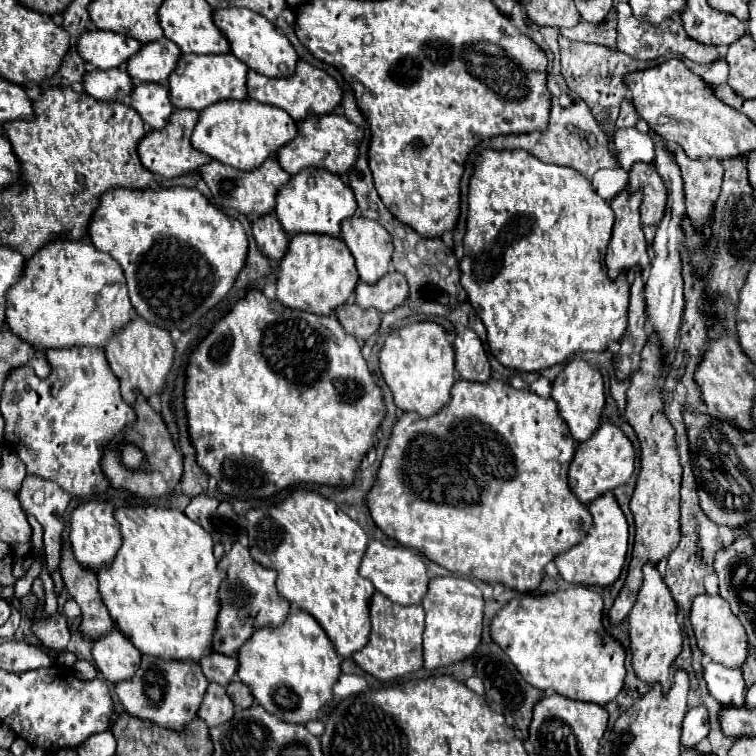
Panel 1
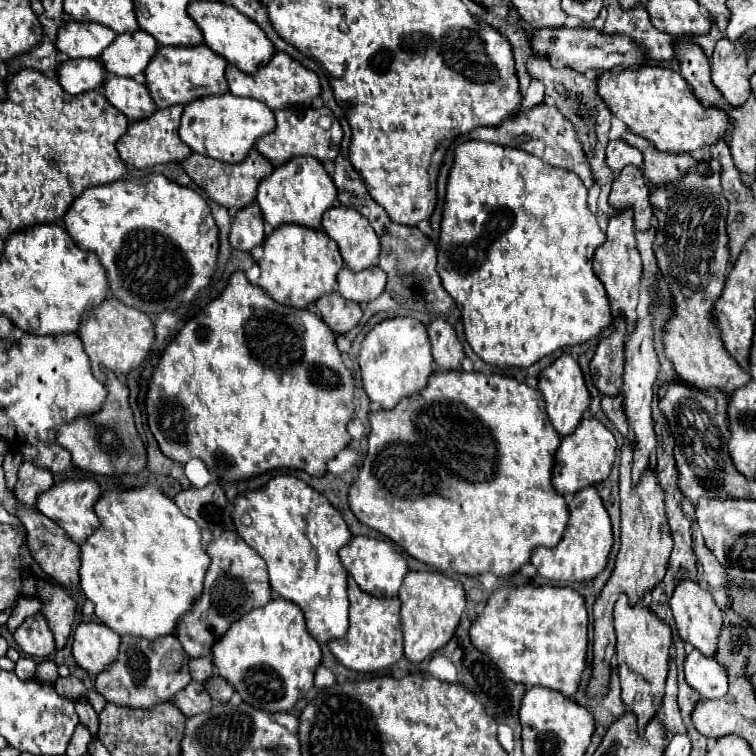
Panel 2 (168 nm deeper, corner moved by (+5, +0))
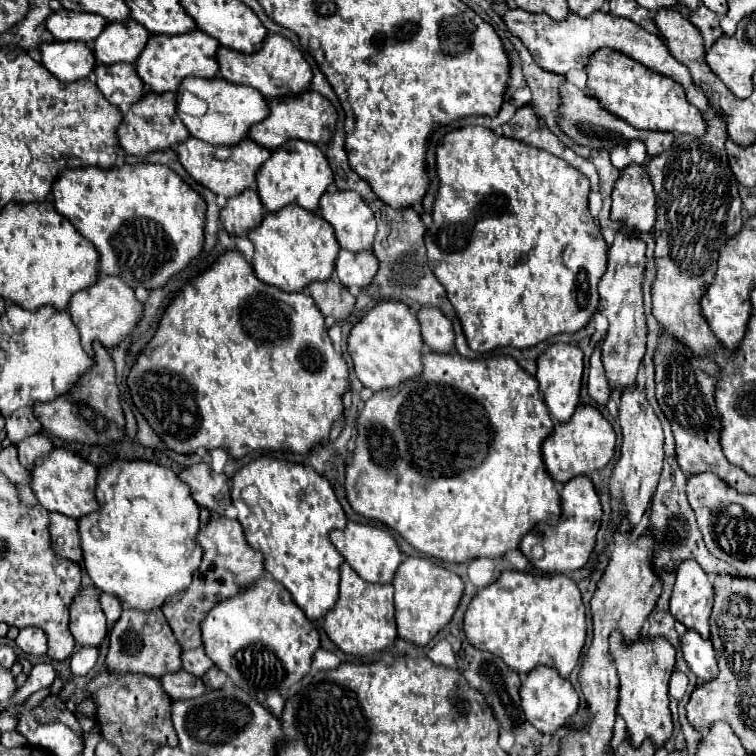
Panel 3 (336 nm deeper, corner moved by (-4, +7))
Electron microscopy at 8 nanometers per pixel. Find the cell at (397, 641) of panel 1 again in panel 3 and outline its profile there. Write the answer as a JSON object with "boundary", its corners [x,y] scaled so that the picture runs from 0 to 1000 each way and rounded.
{"boundary":[[[454,745],[448,798],[430,813],[430,835],[454,864],[464,866],[493,866],[520,853],[528,845],[522,824],[520,774],[485,771],[475,761],[470,761],[470,755],[459,745]]]}

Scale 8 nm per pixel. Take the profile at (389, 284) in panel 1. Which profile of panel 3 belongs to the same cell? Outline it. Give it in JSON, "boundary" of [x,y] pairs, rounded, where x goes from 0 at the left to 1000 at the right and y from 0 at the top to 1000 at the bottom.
{"boundary":[[[456,329],[448,332],[443,361],[456,380],[480,382],[488,380],[501,358],[501,343],[491,332],[462,335]]]}

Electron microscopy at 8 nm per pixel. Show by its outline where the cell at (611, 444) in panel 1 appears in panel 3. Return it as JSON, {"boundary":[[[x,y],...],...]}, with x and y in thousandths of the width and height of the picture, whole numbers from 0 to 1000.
{"boundary":[[[766,536],[755,557],[737,562],[731,573],[718,583],[718,610],[724,623],[737,639],[750,639],[763,628],[779,628],[798,620],[813,602],[813,567],[784,536]]]}

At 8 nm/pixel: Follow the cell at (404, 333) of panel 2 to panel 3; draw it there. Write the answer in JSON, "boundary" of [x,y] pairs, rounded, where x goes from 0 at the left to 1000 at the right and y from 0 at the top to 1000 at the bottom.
{"boundary":[[[504,398],[464,435],[462,464],[472,499],[485,515],[507,517],[528,512],[560,491],[560,446],[554,422],[533,398]]]}

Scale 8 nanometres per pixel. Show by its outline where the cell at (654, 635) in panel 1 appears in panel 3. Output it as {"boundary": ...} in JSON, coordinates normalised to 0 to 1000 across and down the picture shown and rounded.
{"boundary":[[[813,832],[806,843],[808,866],[819,888],[819,935],[816,943],[829,956],[829,975],[843,988],[853,978],[861,978],[866,988],[874,988],[888,967],[888,938],[885,938],[885,896],[893,882],[893,856],[880,843],[845,840],[835,851],[824,845],[821,835]]]}

